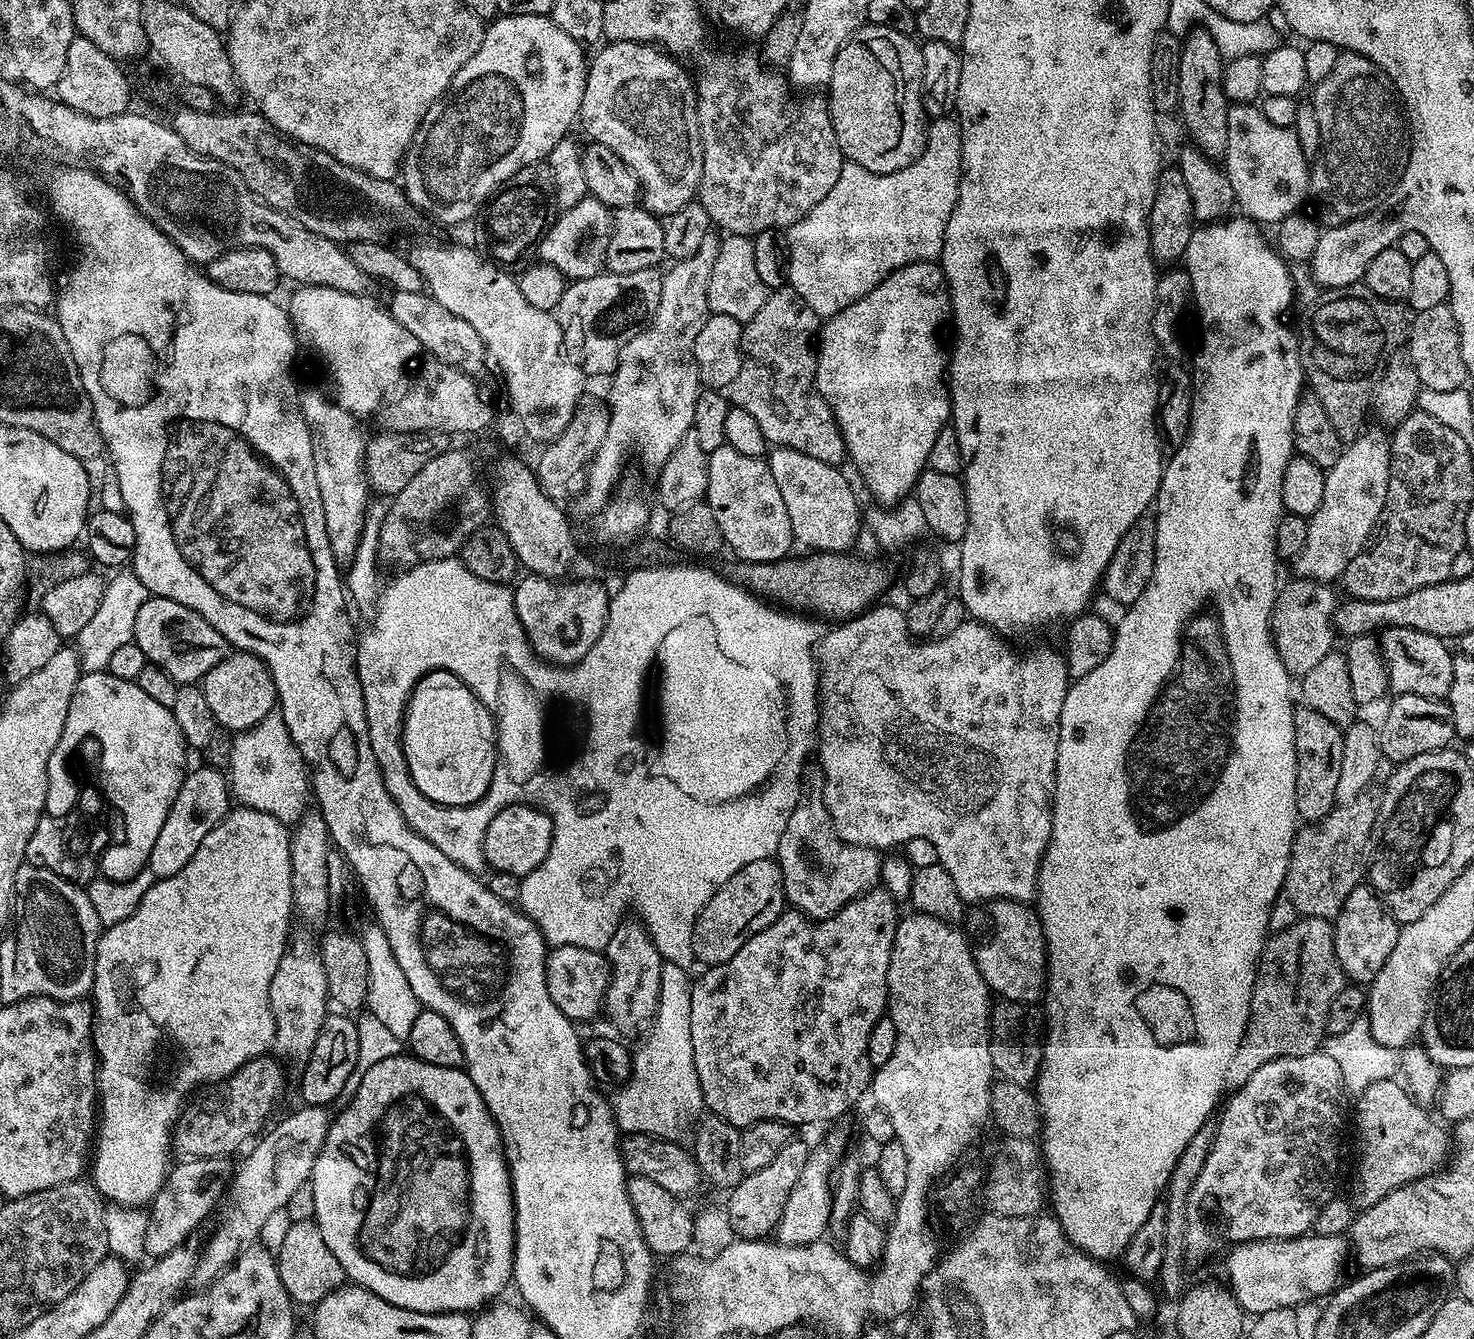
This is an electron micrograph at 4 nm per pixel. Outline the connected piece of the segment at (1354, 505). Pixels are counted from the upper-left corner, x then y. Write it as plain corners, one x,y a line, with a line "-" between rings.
1365,431
1357,440
1351,441
1341,451
1338,462
1327,469
1322,490
1322,503
1318,510
1307,517
1308,529
1306,530
1306,546
1298,553
1294,561
1295,575
1305,580
1318,580
1321,582
1336,582
1343,577
1346,566
1358,558
1365,544
1372,539
1376,531
1376,523
1380,521
1380,512
1384,509
1388,483
1390,482
1390,454
1392,445
1387,435
1380,432

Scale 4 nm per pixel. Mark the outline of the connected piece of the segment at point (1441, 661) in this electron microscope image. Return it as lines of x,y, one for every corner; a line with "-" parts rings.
1386,628
1379,633
1378,647
1384,658
1384,666
1388,670
1388,686
1396,696
1418,694
1422,698
1444,700
1450,690
1450,682
1454,682
1454,668
1452,666
1453,653
1448,652
1449,645
1437,636
1422,634
1422,630
1409,628

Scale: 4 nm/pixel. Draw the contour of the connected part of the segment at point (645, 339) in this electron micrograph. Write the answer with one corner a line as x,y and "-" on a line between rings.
710,234
706,242
702,242
698,254
675,261
672,269
663,273
662,298
658,298
654,318
637,336
630,338
622,350
616,370
611,373
612,385
606,398
610,409
609,429
588,461
587,483
578,496
582,511
595,514
608,505
621,483
620,471
632,450
640,455
646,467
658,470
691,433
694,402
698,402
698,394
702,391
692,351
694,338
698,338
698,330
702,330
710,315
710,270
714,270
714,258
719,249
717,237

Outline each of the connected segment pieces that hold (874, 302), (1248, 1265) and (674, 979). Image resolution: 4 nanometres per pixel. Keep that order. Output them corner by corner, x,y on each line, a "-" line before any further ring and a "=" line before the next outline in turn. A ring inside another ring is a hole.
923,260
917,264
908,264
896,272
890,273
884,281
870,294
862,299
855,300
850,306
846,306
837,316
827,317
826,323
818,333
818,347
816,348
816,383
814,385
820,397
830,406
830,410
836,419
836,425
840,427
840,433
844,439
844,451
849,461
856,463
864,484
868,487
871,498
877,505
893,506
904,499
915,489
916,479
925,472
930,458
930,449
934,447
934,441
938,434
949,423
952,414
952,401
950,388
946,383
946,348
940,345
940,323
945,323
950,312
948,299
948,284
944,280
944,269
939,263
=
1305,1234
1295,1236
1292,1240
1247,1240
1245,1244
1235,1245
1227,1256
1229,1284
1227,1287
1245,1313
1258,1317
1268,1310
1282,1307
1296,1310
1300,1308
1299,1304
1304,1304
1307,1300
1331,1296
1342,1283
1340,1275
1344,1272
1344,1259
1349,1259
1350,1256
1350,1244
1344,1236
=
664,963
659,974
659,998
655,1014
649,1021
646,1036
633,1051
632,1074
627,1083
617,1089
617,1096
612,1100
612,1115
617,1129
625,1135
647,1135
675,1139
686,1120
692,1119
703,1109
701,1084
697,1070
694,1069
694,1050
690,1041
690,994
692,980
687,972
673,963

